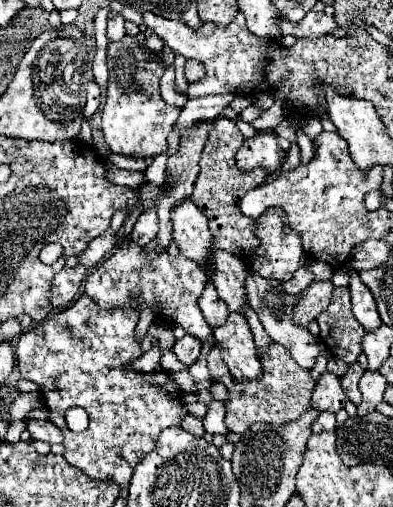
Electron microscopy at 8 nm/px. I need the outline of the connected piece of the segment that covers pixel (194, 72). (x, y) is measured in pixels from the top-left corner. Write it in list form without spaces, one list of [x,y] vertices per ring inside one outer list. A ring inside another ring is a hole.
[[[187,60],[185,76],[187,76],[187,82],[201,80],[205,76],[205,66],[201,66],[201,62],[197,62],[197,60]]]

